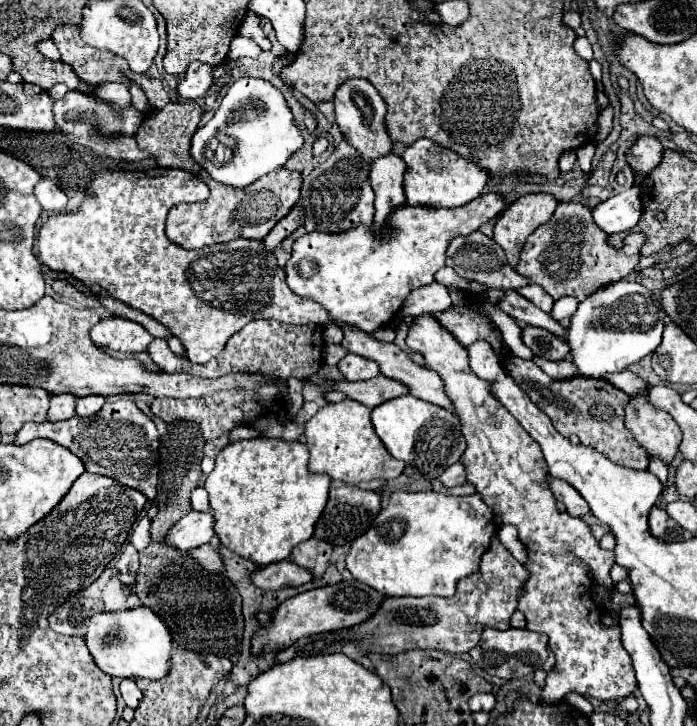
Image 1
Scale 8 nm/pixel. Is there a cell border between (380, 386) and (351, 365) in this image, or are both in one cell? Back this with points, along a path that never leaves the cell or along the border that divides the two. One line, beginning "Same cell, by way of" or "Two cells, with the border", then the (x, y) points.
Two cells, with the border (346, 381), (361, 382), (366, 380), (372, 380), (372, 378), (376, 378), (376, 376), (381, 375)

